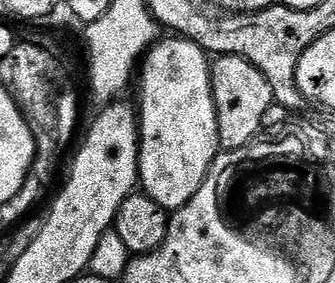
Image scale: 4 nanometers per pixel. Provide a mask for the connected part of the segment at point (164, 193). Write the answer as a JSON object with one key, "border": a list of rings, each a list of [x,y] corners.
{"border":[[[167,37],[161,38],[143,56],[142,62],[138,67],[138,83],[140,79],[140,103],[138,102],[138,122],[140,124],[140,178],[139,186],[142,188],[143,194],[149,195],[153,201],[163,207],[165,211],[171,213],[177,211],[182,205],[186,205],[186,201],[190,201],[190,197],[194,197],[194,193],[198,193],[198,189],[202,185],[202,181],[206,181],[208,170],[212,167],[212,162],[216,160],[218,152],[221,150],[220,138],[218,137],[218,121],[216,120],[216,106],[214,105],[214,97],[212,96],[212,65],[208,52],[201,49],[197,43],[192,43],[189,39],[183,37]]]}

